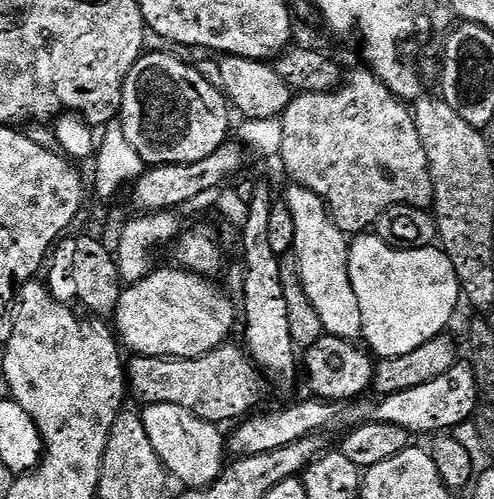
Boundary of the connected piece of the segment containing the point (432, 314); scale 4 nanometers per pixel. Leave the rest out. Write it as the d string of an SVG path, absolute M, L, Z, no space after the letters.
M360 234L348 249L348 270L350 286L354 286L358 297L358 310L362 310L363 343L377 357L386 360L397 360L441 335L456 307L462 304L454 266L436 246L392 248L375 234Z

